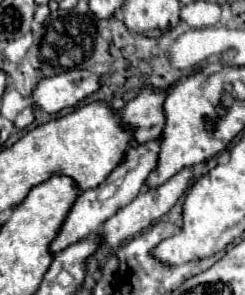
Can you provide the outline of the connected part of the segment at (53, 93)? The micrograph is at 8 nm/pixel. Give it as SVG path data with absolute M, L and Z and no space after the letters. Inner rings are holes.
M71 70L59 76L43 78L31 94L33 108L45 114L57 114L91 96L95 90L99 90L99 86L101 76L83 70Z

